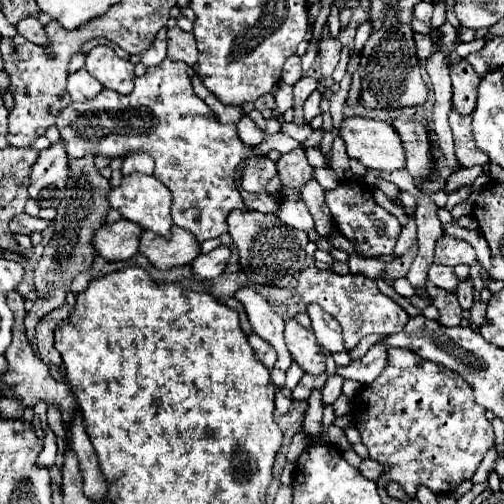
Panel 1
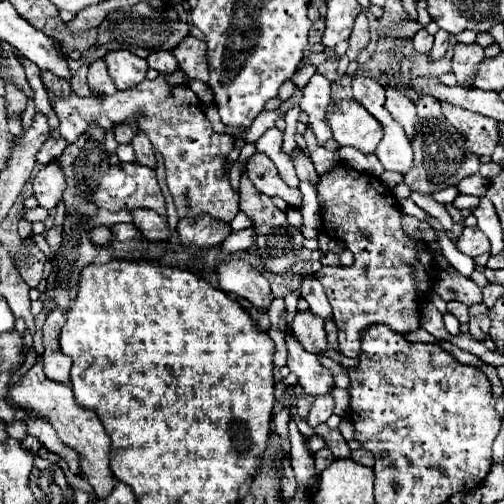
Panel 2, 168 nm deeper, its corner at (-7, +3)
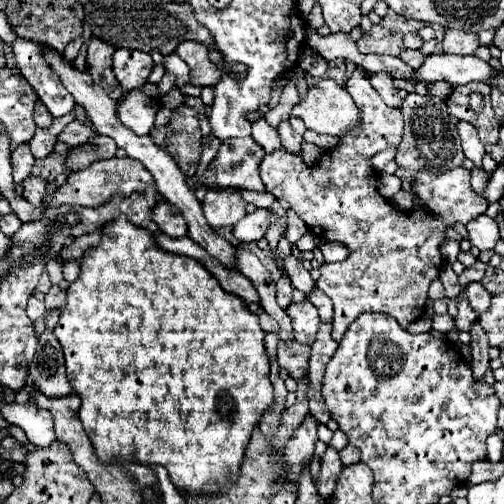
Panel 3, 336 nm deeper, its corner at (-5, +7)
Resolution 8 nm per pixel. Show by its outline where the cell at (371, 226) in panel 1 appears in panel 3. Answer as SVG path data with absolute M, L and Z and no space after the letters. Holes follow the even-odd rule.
M356 68L352 78L346 84L346 90L350 92L356 108L360 110L360 122L358 128L350 130L348 134L340 136L340 144L334 150L324 152L322 160L314 166L306 166L304 160L298 154L290 154L284 148L266 154L260 166L260 178L266 186L266 192L274 194L278 200L284 198L290 208L308 224L310 232L322 241L342 242L348 246L348 258L344 262L334 264L322 264L320 266L320 280L316 286L332 298L334 302L334 328L332 338L336 342L342 340L346 328L364 312L384 312L388 316L394 316L400 326L408 326L410 322L418 320L424 312L426 298L428 298L428 286L434 278L438 278L442 270L442 254L440 246L448 238L446 230L454 228L456 224L468 224L470 218L480 216L488 208L488 200L482 194L472 190L470 184L470 170L464 166L458 168L458 188L452 188L444 194L430 192L428 200L424 200L424 206L414 212L398 212L392 208L392 204L382 198L376 190L378 186L378 172L370 166L370 158L374 154L382 152L388 144L398 144L403 131L403 115L400 108L390 108L384 104L384 100L378 96L378 92L368 82L368 76L364 74L364 68Z

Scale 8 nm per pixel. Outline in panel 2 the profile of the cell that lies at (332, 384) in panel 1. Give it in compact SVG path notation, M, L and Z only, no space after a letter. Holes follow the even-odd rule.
M326 392L322 396L316 396L316 400L310 408L310 414L308 414L308 424L314 428L314 426L326 422L332 414L334 414L334 398L330 392Z

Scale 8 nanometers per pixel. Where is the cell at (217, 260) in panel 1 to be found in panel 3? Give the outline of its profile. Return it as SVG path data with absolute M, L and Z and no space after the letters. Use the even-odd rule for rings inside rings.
M256 208L252 214L246 214L236 226L234 226L234 236L242 242L254 242L264 238L266 230L270 226L270 212Z

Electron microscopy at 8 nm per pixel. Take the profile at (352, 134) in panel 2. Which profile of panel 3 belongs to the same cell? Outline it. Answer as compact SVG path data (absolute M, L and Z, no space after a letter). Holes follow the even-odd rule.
M320 80L314 86L310 86L306 96L292 108L292 116L302 118L308 130L314 130L318 134L330 134L330 136L342 136L344 132L348 132L358 124L358 110L350 94L334 80Z

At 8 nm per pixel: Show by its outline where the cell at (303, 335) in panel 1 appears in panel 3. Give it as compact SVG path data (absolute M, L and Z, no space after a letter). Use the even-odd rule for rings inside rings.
M294 302L294 338L300 344L314 344L316 340L316 332L320 326L320 316L318 316L318 308L308 302Z

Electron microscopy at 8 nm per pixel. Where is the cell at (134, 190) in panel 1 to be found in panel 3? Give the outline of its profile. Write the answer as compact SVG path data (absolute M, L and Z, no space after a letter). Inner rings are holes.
M108 158L108 160L98 160L94 164L90 164L84 170L72 172L68 174L66 182L54 190L54 194L50 196L50 202L46 206L50 208L58 208L62 204L68 206L88 206L88 208L96 208L98 204L106 202L112 194L124 194L130 196L132 192L144 192L146 186L154 184L150 172L146 172L146 168L142 164L138 164L138 160L130 160L126 158Z

